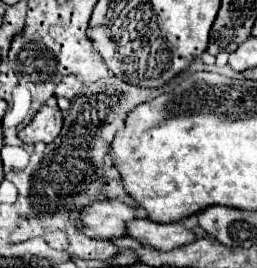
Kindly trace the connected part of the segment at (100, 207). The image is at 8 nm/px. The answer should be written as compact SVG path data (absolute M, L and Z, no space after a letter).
M96 201L82 209L80 229L94 239L118 239L128 235L128 223L136 219L136 209L122 201Z

